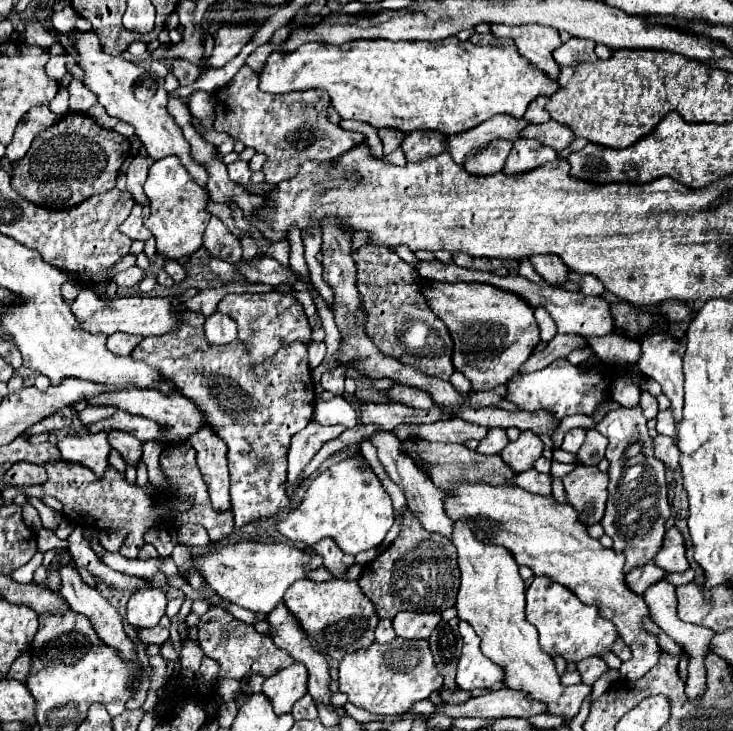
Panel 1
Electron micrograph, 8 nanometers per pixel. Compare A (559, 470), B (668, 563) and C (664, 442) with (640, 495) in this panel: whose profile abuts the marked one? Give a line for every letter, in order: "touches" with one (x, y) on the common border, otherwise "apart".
A: apart
B: touches (660, 546)
C: touches (656, 456)

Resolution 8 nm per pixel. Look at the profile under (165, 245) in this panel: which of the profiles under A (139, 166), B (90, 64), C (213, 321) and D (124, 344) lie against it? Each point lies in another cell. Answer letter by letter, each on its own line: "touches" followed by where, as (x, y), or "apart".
A: touches (143, 187)
B: touches (185, 168)
C: apart
D: apart

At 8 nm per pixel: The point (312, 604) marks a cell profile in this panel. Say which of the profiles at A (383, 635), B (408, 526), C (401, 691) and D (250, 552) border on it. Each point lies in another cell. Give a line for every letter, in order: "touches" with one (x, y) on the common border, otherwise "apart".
A: touches (375, 629)
B: touches (369, 598)
C: touches (357, 649)
D: touches (290, 586)

